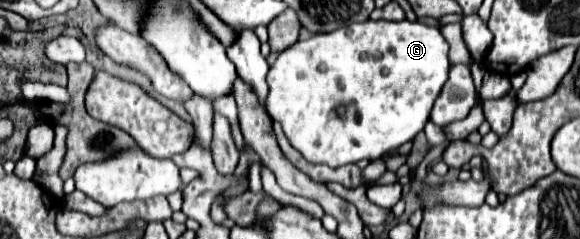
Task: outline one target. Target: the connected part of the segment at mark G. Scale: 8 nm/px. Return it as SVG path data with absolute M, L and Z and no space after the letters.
M366 20L328 34L314 34L280 52L268 72L270 90L264 106L272 120L282 124L290 144L312 164L336 168L362 158L378 160L422 132L434 100L448 80L448 70L448 42L438 28L408 20Z

